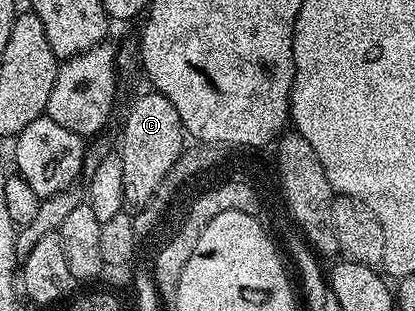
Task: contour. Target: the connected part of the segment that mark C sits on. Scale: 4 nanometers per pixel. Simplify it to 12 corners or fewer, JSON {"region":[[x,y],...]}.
{"region":[[147,91],[122,125],[124,199],[140,210],[184,150],[176,107]]}

